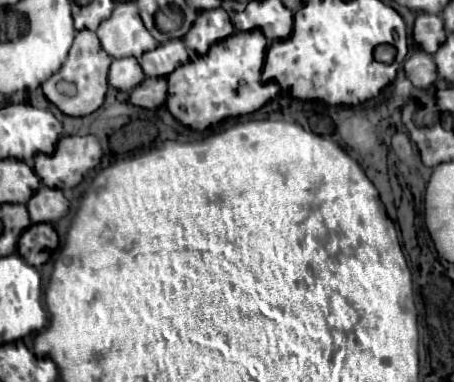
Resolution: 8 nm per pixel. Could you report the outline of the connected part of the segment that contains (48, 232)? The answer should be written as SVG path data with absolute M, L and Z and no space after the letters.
M33 224L23 232L23 238L19 238L17 252L31 262L31 266L43 266L57 246L59 236L53 224Z

